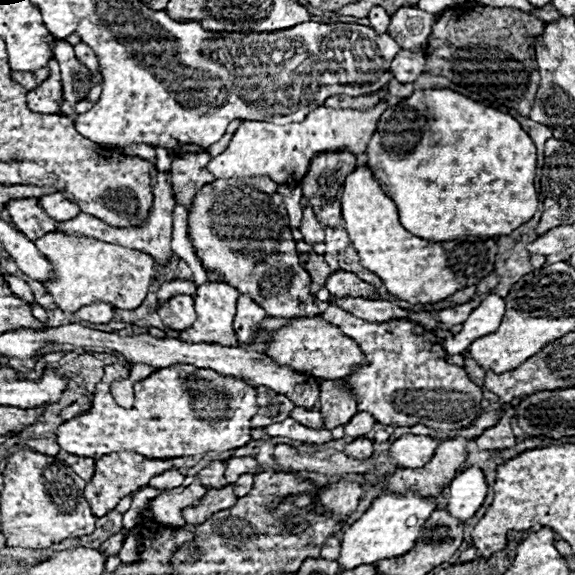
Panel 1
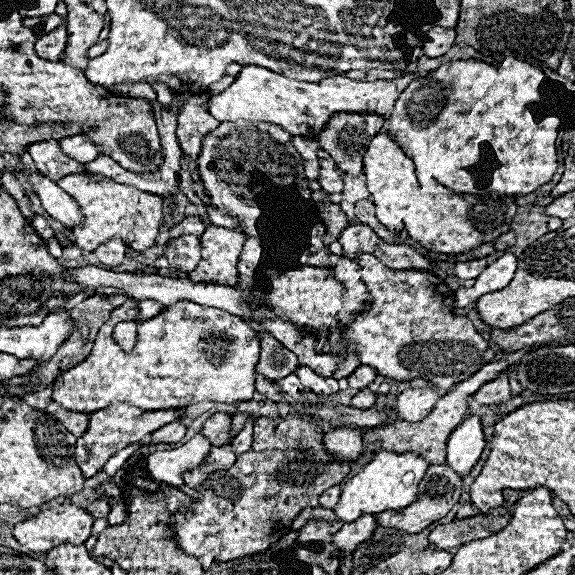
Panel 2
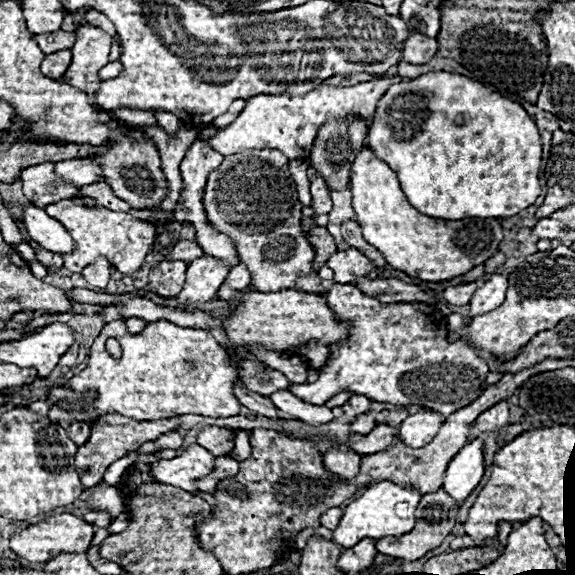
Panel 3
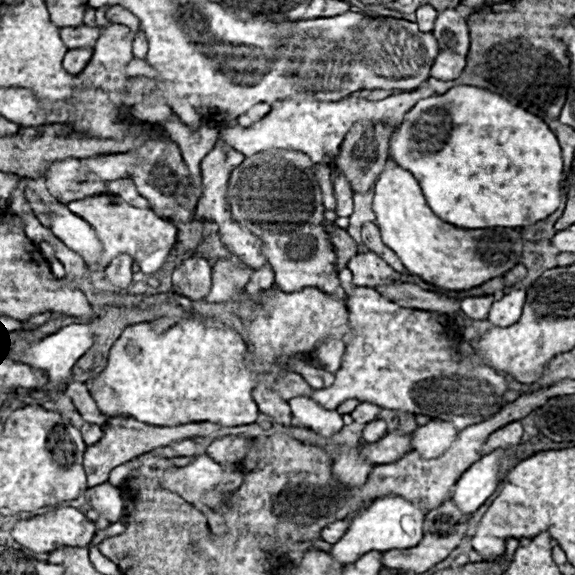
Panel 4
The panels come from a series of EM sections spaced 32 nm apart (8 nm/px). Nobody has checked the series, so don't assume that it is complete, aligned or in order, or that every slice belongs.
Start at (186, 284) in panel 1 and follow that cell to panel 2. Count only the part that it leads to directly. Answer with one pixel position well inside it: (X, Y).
(196, 227)

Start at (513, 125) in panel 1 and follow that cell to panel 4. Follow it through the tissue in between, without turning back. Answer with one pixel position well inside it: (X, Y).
(482, 163)

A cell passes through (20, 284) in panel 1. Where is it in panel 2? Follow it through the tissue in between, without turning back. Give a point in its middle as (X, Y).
(41, 226)

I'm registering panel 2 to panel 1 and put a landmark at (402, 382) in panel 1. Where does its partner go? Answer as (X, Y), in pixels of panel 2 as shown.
(408, 334)

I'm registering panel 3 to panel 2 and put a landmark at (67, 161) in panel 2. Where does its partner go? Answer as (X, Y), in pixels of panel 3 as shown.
(56, 186)

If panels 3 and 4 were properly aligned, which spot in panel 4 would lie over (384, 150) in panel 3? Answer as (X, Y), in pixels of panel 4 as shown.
(409, 159)

